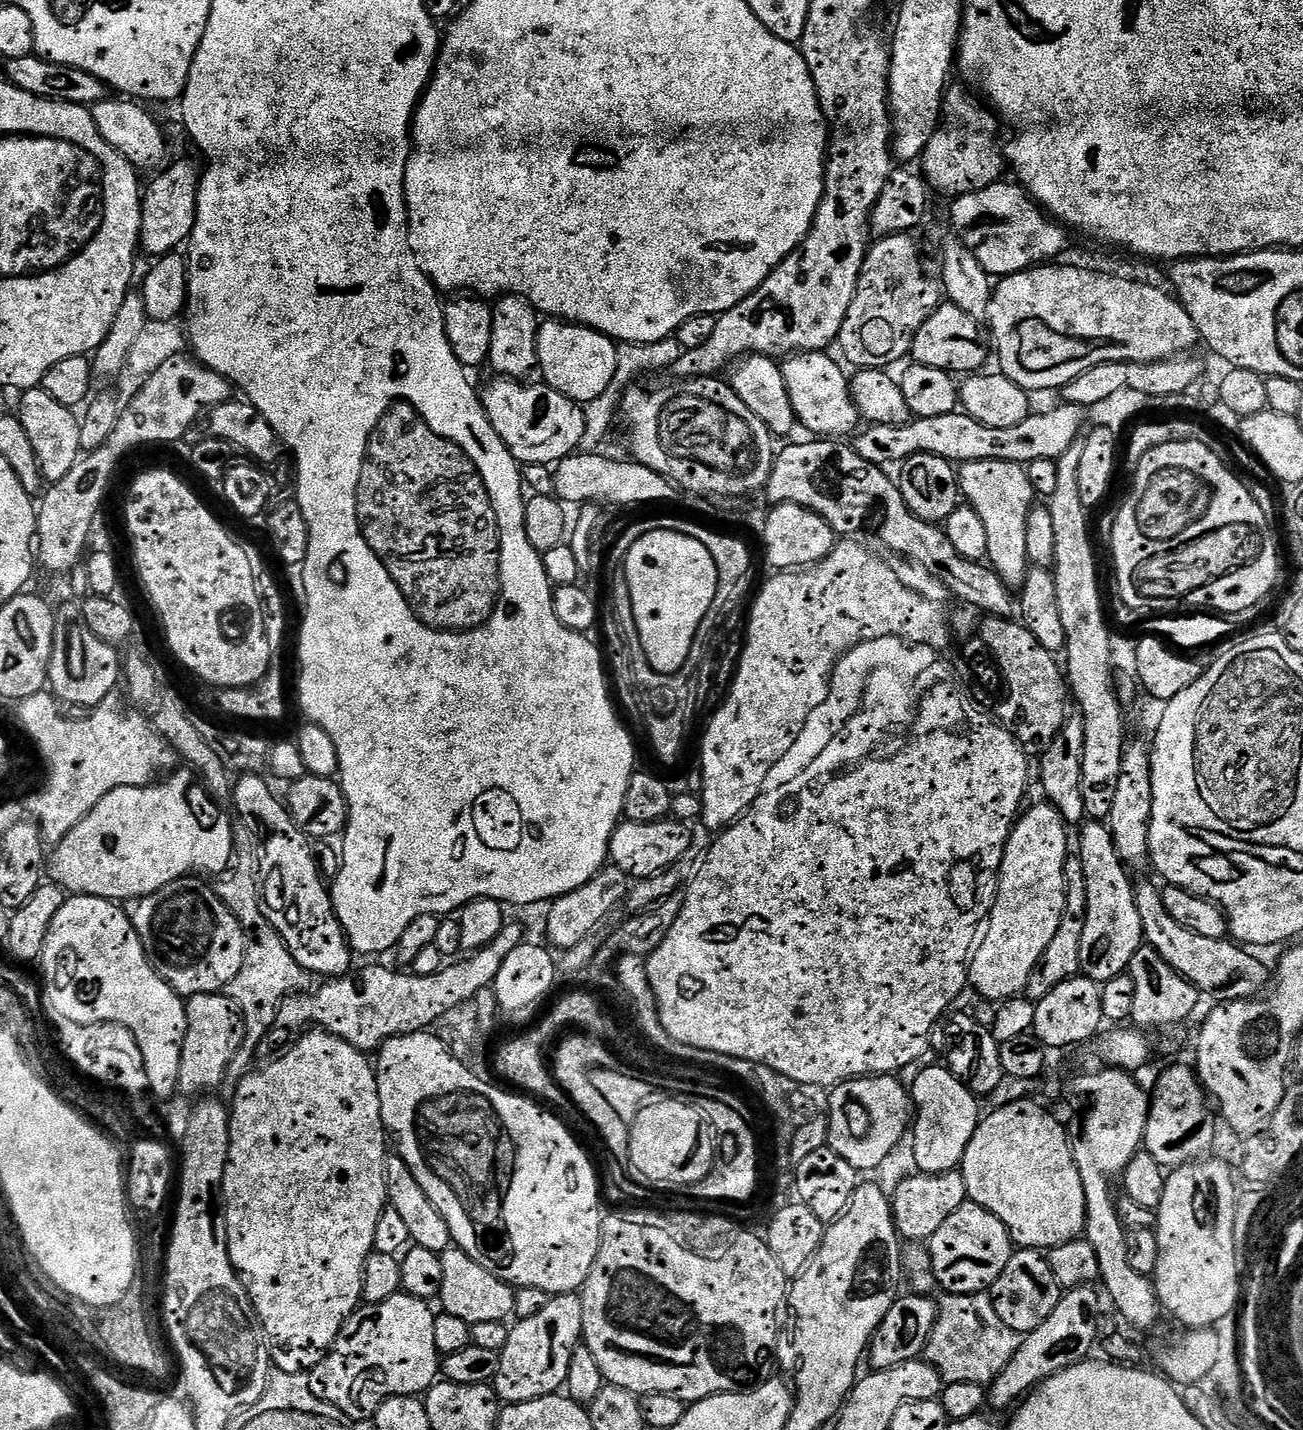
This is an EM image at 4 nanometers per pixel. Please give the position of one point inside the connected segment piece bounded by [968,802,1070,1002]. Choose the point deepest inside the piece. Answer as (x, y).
(1032, 897)

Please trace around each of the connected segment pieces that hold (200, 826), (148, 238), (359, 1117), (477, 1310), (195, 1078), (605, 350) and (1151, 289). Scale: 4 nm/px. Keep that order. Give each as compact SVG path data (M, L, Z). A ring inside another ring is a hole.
M184 766L179 770L173 771L170 776L172 784L164 784L168 782L157 782L155 784L147 784L144 788L138 786L126 786L118 790L110 790L110 794L106 794L106 798L102 798L102 802L98 802L98 806L94 806L94 810L90 810L90 814L86 814L86 818L82 818L82 822L78 822L78 826L74 826L74 830L70 830L70 834L66 834L66 838L62 838L62 842L55 845L53 854L50 856L50 876L55 883L64 889L65 893L75 894L77 896L97 896L98 898L106 898L107 900L115 900L117 902L135 902L141 896L149 896L158 890L162 890L162 886L170 886L170 882L181 880L182 877L189 874L204 874L204 871L219 874L225 872L229 864L232 862L232 853L234 851L234 823L208 797L209 789L203 783L196 784L197 773L191 767Z
M180 160L177 164L169 163L152 180L152 185L147 185L143 193L144 201L144 229L140 232L140 248L148 251L152 258L159 258L168 255L169 252L175 252L191 237L194 226L196 225L196 203L198 202L198 190L200 189L201 173L196 172L196 168L186 161Z
M309 1030L291 1045L283 1054L277 1055L275 1059L265 1068L257 1067L248 1073L239 1084L235 1085L234 1092L236 1097L230 1100L230 1111L232 1114L232 1125L230 1126L230 1138L232 1146L228 1163L230 1165L230 1219L228 1221L228 1249L230 1250L230 1258L236 1271L240 1273L245 1284L248 1285L248 1292L252 1295L254 1306L258 1310L258 1314L262 1318L262 1322L266 1326L271 1343L272 1343L272 1362L280 1372L291 1372L293 1374L307 1374L311 1372L314 1366L318 1366L318 1362L322 1362L322 1358L326 1358L328 1353L332 1351L332 1347L336 1345L340 1339L340 1331L344 1329L344 1323L352 1317L353 1312L361 1307L364 1299L364 1271L368 1265L368 1257L372 1255L376 1247L376 1231L378 1230L378 1222L382 1218L385 1208L389 1207L388 1203L388 1157L390 1155L390 1140L386 1135L384 1127L384 1119L382 1118L382 1102L378 1098L378 1082L376 1081L376 1070L373 1061L369 1059L365 1053L361 1052L352 1044L348 1044L338 1036L332 1035L331 1032L325 1030Z
M451 1247L442 1255L442 1272L444 1274L442 1290L438 1297L443 1311L462 1318L467 1324L478 1322L507 1321L514 1313L516 1294L513 1285L499 1280L490 1270L483 1268L474 1258L470 1258L458 1247Z
M227 991L203 992L187 997L188 1029L184 1039L184 1053L180 1063L181 1089L196 1094L208 1094L211 1088L225 1083L228 1067L244 1045L244 1015L233 996Z
M545 319L538 334L538 372L544 375L543 383L558 390L558 394L587 406L614 378L617 345L617 341L581 324Z
M1037 266L1026 272L1019 272L1013 276L1005 276L995 285L992 301L989 304L987 327L990 329L990 340L994 345L994 352L1000 355L999 371L1006 378L1010 378L1018 386L1022 386L1028 393L1036 390L1050 390L1064 388L1078 374L1090 370L1090 366L1098 366L1102 362L1158 362L1171 360L1174 356L1183 356L1191 353L1195 344L1198 344L1196 327L1180 305L1175 295L1163 292L1152 284L1143 284L1140 280L1127 280L1124 276L1111 276L1108 272L1095 272L1092 268L1052 268L1056 266Z

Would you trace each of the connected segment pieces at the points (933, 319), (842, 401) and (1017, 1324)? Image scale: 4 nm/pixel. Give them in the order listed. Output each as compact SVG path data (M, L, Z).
M944 302L934 310L934 314L930 314L930 318L926 318L926 322L922 322L922 330L918 330L914 338L910 356L917 364L936 367L952 374L976 374L987 362L988 352L990 356L990 340L981 321L966 314L958 305Z
M822 351L802 352L787 357L782 364L786 390L790 394L790 402L794 406L796 419L801 429L805 428L808 434L816 438L848 438L848 435L851 437L861 427L862 417L852 400L849 373L844 373L828 355L827 351Z
M1020 1248L1013 1251L1010 1262L1006 1262L1006 1270L998 1274L990 1289L994 1311L998 1318L1010 1326L1010 1330L1027 1334L1038 1330L1050 1314L1054 1314L1054 1306L1058 1306L1062 1289L1058 1278L1054 1278L1054 1270L1050 1270L1047 1255L1035 1248Z

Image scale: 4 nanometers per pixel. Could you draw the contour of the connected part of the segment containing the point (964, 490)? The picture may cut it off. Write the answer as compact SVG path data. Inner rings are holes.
M970 462L959 469L960 491L963 499L982 518L986 526L987 563L1011 588L1023 584L1030 567L1026 554L1028 517L1032 515L1037 492L1032 488L1025 465L1010 462Z

